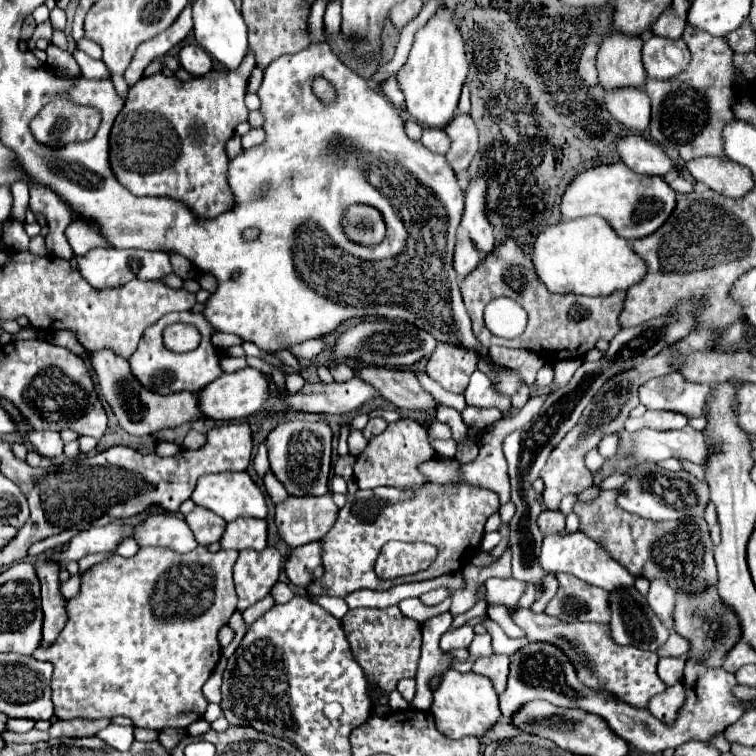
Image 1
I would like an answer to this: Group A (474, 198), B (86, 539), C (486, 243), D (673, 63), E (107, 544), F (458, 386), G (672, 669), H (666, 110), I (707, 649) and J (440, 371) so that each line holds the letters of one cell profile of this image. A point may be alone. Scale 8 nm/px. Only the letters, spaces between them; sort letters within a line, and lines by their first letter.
A C
B E
D
F J
G
H
I

